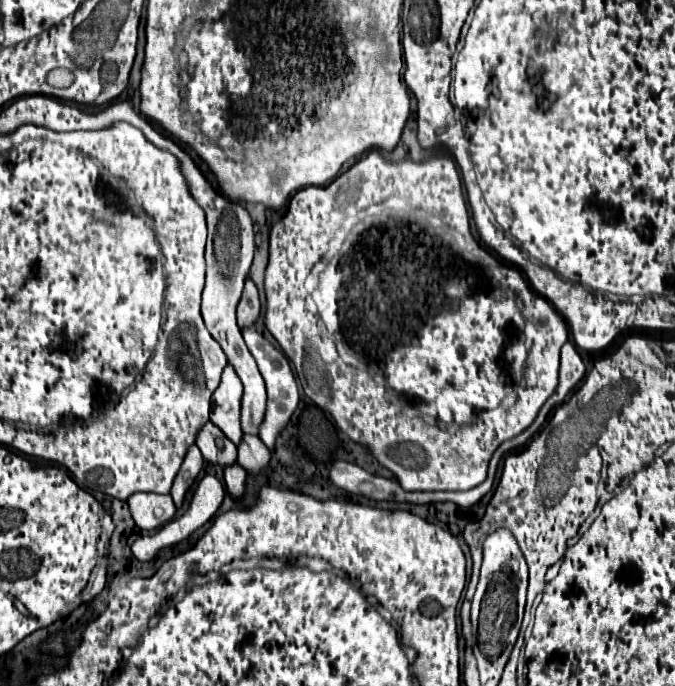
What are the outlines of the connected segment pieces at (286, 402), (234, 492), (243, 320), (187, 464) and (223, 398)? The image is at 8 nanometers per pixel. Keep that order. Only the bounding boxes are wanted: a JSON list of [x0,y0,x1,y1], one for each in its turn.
[[242,327,300,449],[224,463,246,499],[238,277,260,325],[170,445,204,507],[210,365,242,445]]

